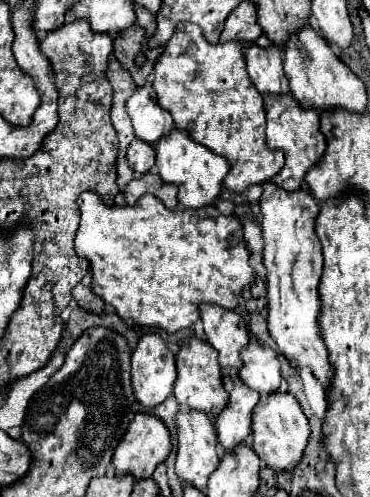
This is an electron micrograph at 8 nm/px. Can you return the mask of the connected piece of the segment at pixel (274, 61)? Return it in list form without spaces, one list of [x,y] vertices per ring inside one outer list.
[[[249,46],[245,50],[245,58],[247,58],[247,72],[261,94],[273,94],[273,96],[291,94],[289,80],[283,72],[283,60],[279,48]]]

